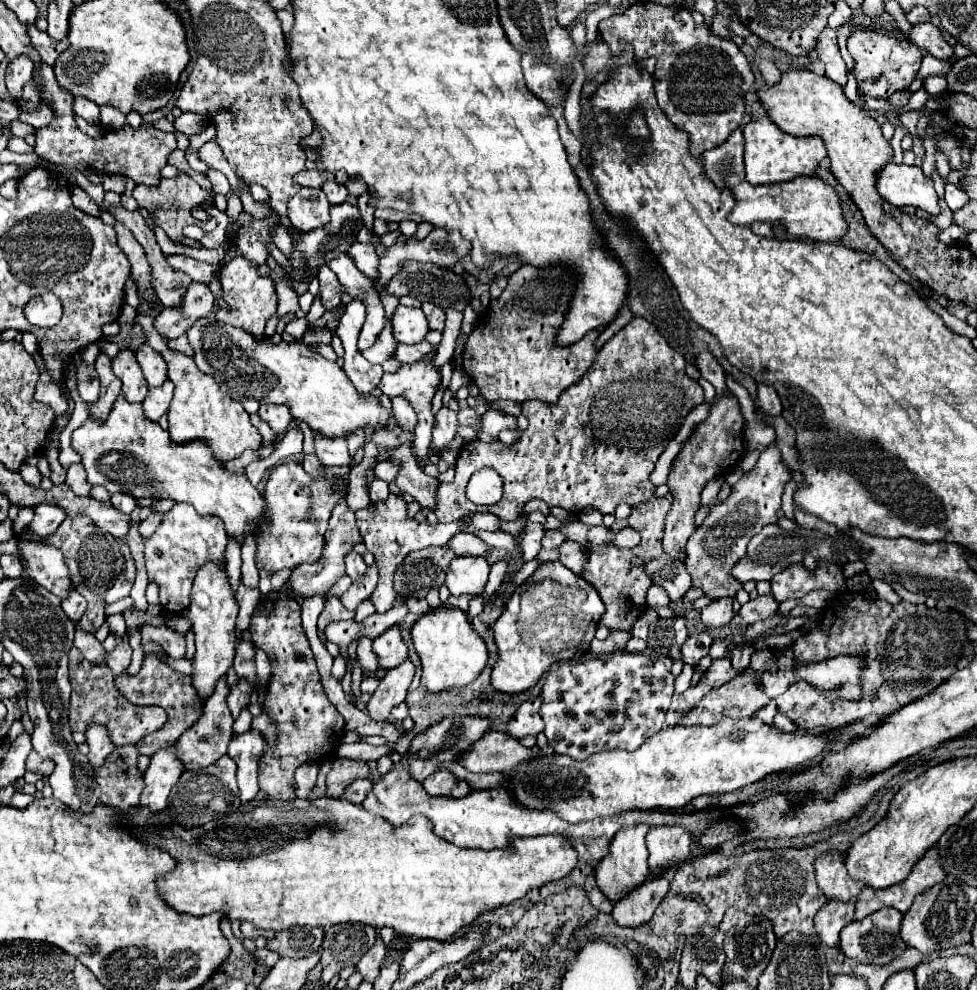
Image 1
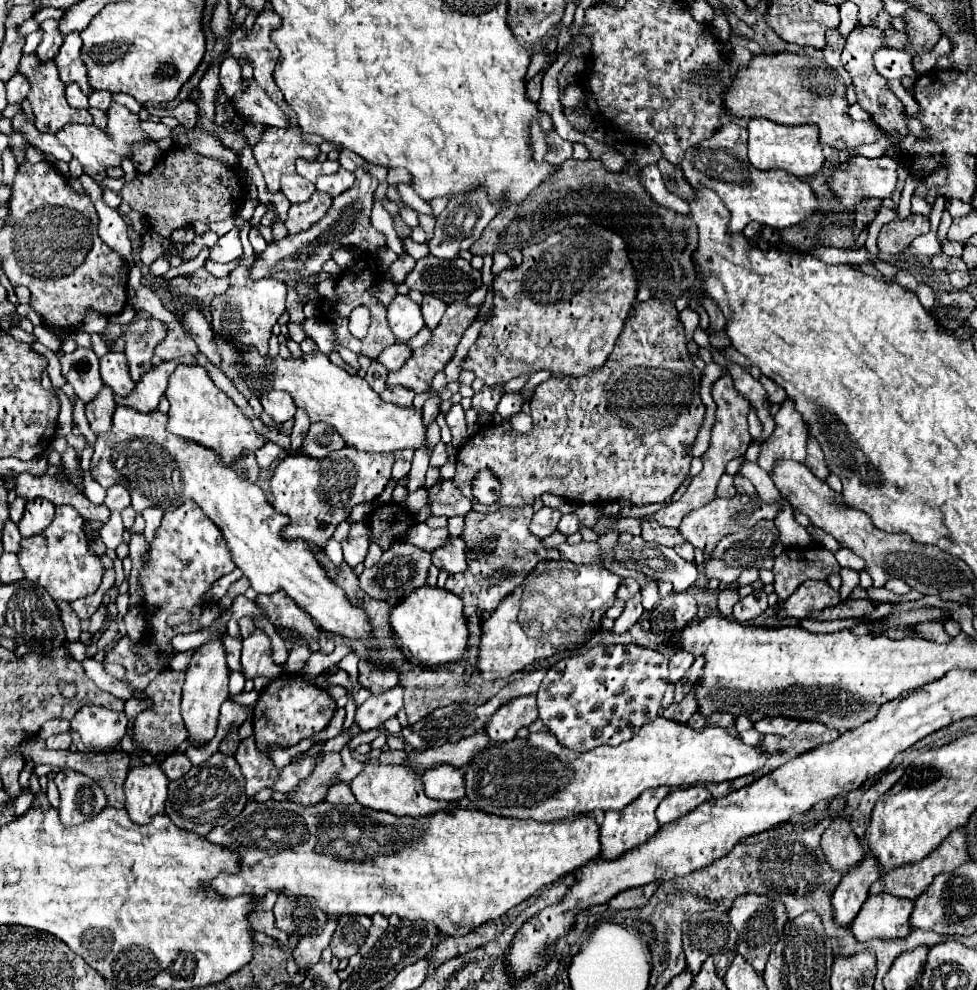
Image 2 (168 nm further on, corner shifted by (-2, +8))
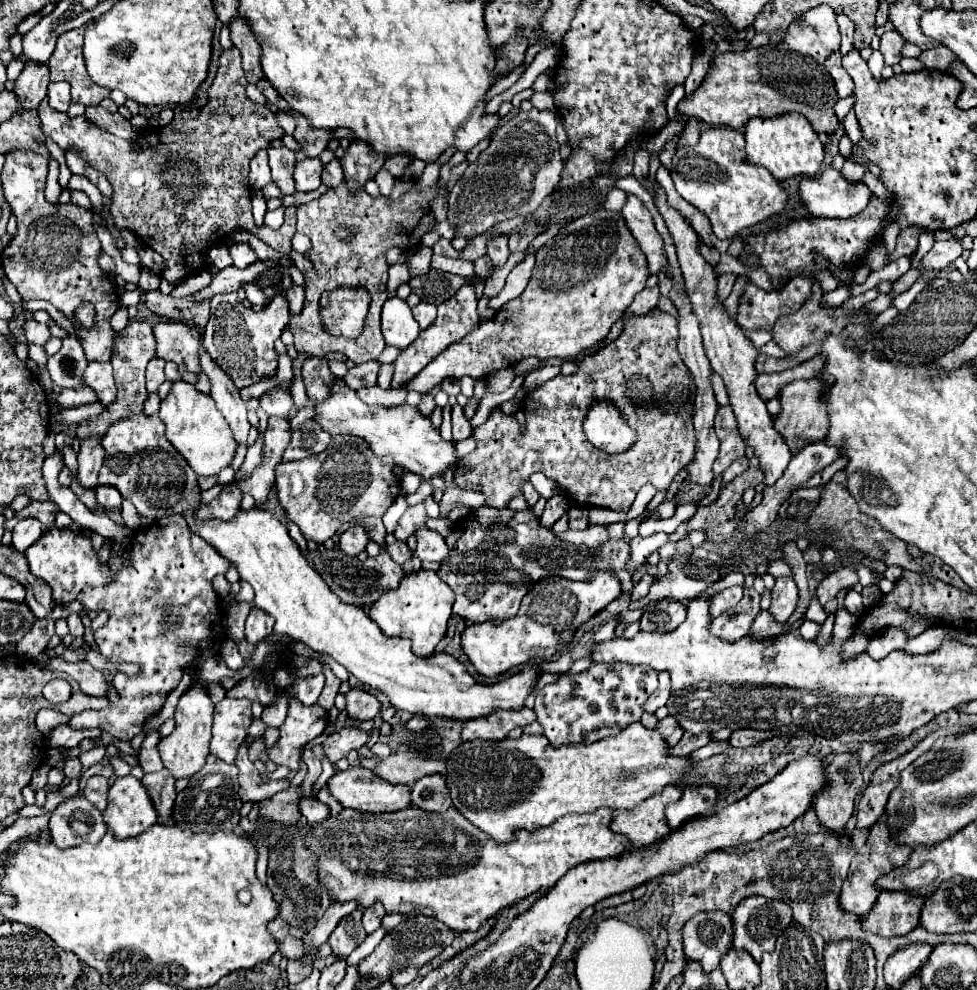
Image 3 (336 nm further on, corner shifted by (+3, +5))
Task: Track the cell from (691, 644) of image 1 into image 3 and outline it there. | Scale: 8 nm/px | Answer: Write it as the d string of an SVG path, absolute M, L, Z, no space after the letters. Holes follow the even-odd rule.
M658 673L658 677L660 677L660 685L658 685L658 689L652 693L652 697L648 697L648 705L644 707L646 711L656 711L656 709L660 709L662 705L666 705L666 701L668 701L668 697L670 697L670 675L668 673Z

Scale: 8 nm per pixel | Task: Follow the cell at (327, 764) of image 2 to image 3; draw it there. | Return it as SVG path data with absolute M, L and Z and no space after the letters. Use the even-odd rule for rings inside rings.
M302 785L288 787L286 791L278 791L274 797L260 803L260 815L282 823L282 825L298 825L304 821L300 813L300 799L302 799Z

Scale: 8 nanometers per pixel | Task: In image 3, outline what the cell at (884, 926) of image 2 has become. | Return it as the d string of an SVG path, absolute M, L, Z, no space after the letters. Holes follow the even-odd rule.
M882 891L876 899L872 911L862 919L862 929L876 933L880 937L902 937L910 933L918 925L920 905L924 903L922 897L912 897L910 893L896 893L896 891Z

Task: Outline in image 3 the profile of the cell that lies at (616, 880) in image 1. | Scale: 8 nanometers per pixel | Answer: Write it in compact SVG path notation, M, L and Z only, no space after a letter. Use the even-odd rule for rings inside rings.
M666 785L660 793L648 797L644 805L632 809L632 813L618 813L612 819L610 829L614 833L628 837L630 849L640 849L656 843L660 837L668 835L670 831L668 823L664 821L664 807L668 803L678 801L682 789L684 789L682 785L680 789L676 789L676 785Z

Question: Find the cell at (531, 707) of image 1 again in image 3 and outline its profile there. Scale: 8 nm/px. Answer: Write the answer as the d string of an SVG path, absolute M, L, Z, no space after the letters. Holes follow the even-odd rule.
M528 707L524 709L496 709L494 713L470 719L464 723L462 739L474 741L474 739L486 739L486 741L500 741L508 737L508 731L514 727L526 727L532 721L536 721L536 713Z

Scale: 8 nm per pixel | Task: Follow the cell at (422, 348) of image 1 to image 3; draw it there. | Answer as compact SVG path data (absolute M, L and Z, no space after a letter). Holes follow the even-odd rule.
M366 361L356 365L354 369L348 371L348 375L344 377L346 385L352 389L362 389L362 387L372 387L376 385L378 379L378 371L380 371L380 361Z

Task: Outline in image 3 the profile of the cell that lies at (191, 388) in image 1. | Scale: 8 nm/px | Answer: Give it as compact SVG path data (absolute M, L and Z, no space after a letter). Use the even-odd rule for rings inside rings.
M174 381L168 397L160 405L160 419L166 425L168 441L180 451L180 455L188 461L188 465L204 477L218 475L224 467L228 467L236 455L238 441L234 439L228 421L216 409L212 397L208 393L200 393L192 383Z

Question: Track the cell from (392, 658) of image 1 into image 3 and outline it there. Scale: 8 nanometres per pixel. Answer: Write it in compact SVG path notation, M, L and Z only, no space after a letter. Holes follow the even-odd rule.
M350 689L346 693L346 711L350 717L366 721L366 719L374 719L380 713L380 701L376 699L376 695L366 693L364 689Z

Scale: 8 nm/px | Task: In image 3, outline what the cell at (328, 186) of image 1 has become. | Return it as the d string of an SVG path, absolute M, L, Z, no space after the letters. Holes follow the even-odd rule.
M330 161L326 167L324 167L324 173L322 173L322 183L328 187L328 189L336 189L340 183L344 183L344 169L340 165L340 161Z

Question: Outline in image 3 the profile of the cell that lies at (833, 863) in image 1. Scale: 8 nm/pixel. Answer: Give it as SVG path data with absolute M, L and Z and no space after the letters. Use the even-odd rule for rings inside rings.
M844 753L844 755L836 755L828 761L828 789L816 797L816 803L814 803L814 809L816 809L816 815L820 819L820 823L824 827L828 827L830 831L834 831L834 835L846 845L846 847L854 847L850 835L846 833L846 823L848 819L852 817L852 811L854 811L854 801L856 801L856 795L862 787L862 769L860 769L860 761L852 759L850 753Z

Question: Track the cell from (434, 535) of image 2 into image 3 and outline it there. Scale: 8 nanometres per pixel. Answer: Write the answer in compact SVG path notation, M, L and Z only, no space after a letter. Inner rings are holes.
M388 533L388 535L386 535L386 549L388 549L390 557L392 557L396 563L400 563L400 565L406 563L406 561L410 561L410 557L412 557L412 551L410 551L408 543L396 539L394 533Z

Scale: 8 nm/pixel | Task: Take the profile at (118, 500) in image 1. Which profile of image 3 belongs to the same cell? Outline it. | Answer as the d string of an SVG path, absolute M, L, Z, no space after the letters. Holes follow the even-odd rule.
M98 485L96 487L96 499L100 505L108 507L108 509L120 509L122 507L122 495L106 485Z

